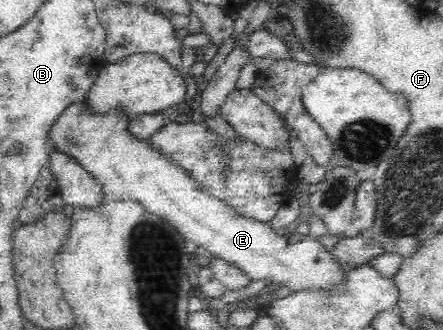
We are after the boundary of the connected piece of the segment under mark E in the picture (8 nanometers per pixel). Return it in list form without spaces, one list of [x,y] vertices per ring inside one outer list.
[[[86,99],[78,103],[72,103],[55,120],[51,133],[52,144],[60,148],[66,154],[72,156],[90,175],[101,185],[103,197],[108,199],[132,199],[144,205],[148,212],[173,224],[179,231],[182,239],[192,247],[202,247],[213,259],[221,259],[233,265],[251,281],[266,281],[274,283],[276,287],[288,289],[289,293],[300,293],[300,291],[334,291],[344,281],[348,271],[343,264],[338,262],[328,248],[324,247],[317,238],[304,236],[298,243],[290,243],[287,233],[278,235],[270,223],[264,223],[254,218],[242,215],[234,207],[231,207],[222,199],[210,196],[202,190],[202,186],[192,178],[188,170],[182,168],[176,160],[164,154],[156,144],[151,143],[151,138],[139,139],[131,133],[131,119],[123,107],[114,107],[103,114],[92,112]]]

